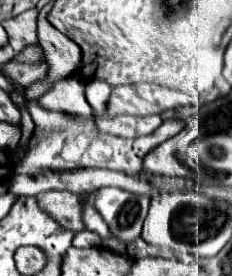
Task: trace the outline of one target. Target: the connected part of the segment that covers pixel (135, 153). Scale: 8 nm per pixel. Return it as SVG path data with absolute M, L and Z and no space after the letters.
M37 101L29 103L29 111L33 115L37 135L35 135L31 151L17 165L17 173L29 175L29 177L37 177L47 171L75 171L75 169L87 169L87 167L113 169L125 175L137 175L141 171L141 163L149 147L161 145L163 141L175 137L185 127L185 121L169 119L169 121L163 121L161 127L149 135L135 137L135 139L123 139L123 137L99 133L95 129L93 117L89 117L87 123L77 123L77 119L65 119L65 115L57 115L55 111L43 111Z

